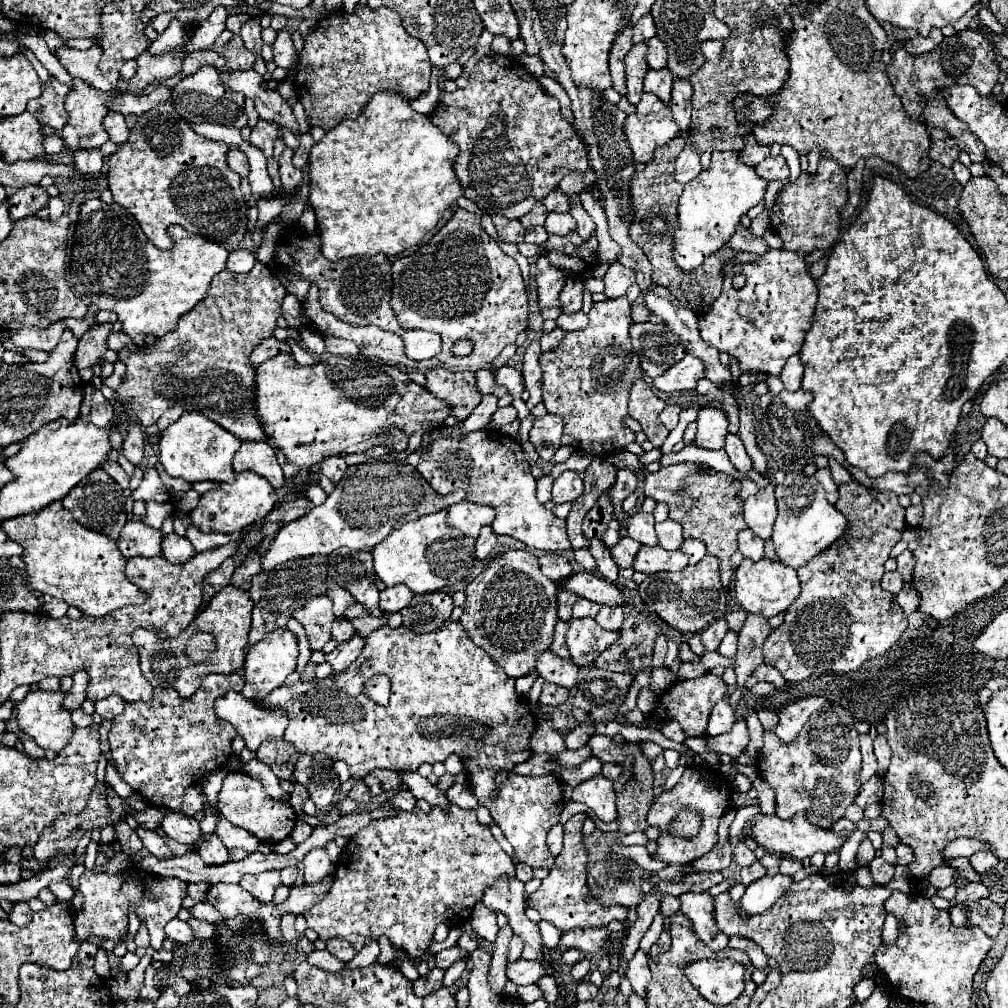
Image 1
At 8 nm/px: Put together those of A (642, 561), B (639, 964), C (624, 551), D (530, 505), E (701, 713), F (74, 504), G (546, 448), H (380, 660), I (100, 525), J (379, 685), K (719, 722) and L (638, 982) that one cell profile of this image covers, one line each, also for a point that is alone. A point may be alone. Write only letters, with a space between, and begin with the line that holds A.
A
B L
C
D
E
F I
G
H
J
K

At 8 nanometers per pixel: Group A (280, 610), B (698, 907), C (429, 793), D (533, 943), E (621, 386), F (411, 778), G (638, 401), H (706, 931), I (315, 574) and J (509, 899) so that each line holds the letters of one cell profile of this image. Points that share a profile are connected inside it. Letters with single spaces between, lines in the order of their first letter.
A I
B H
C F
D J
E
G

